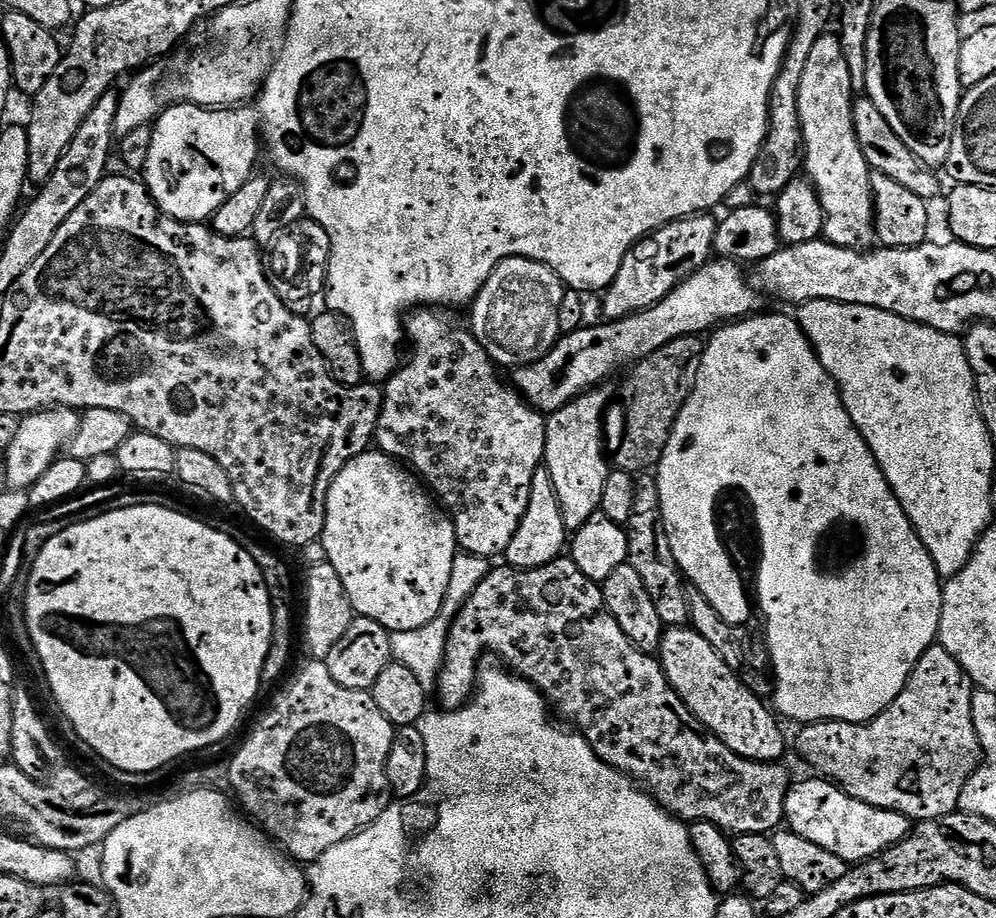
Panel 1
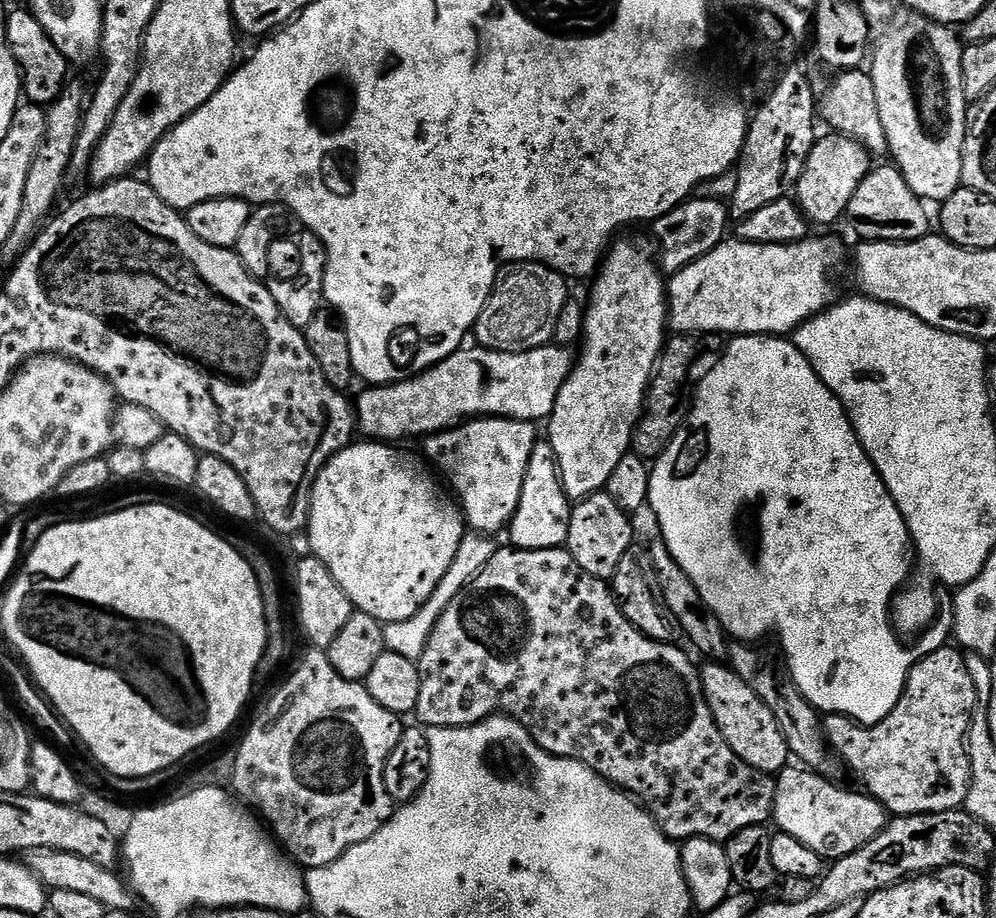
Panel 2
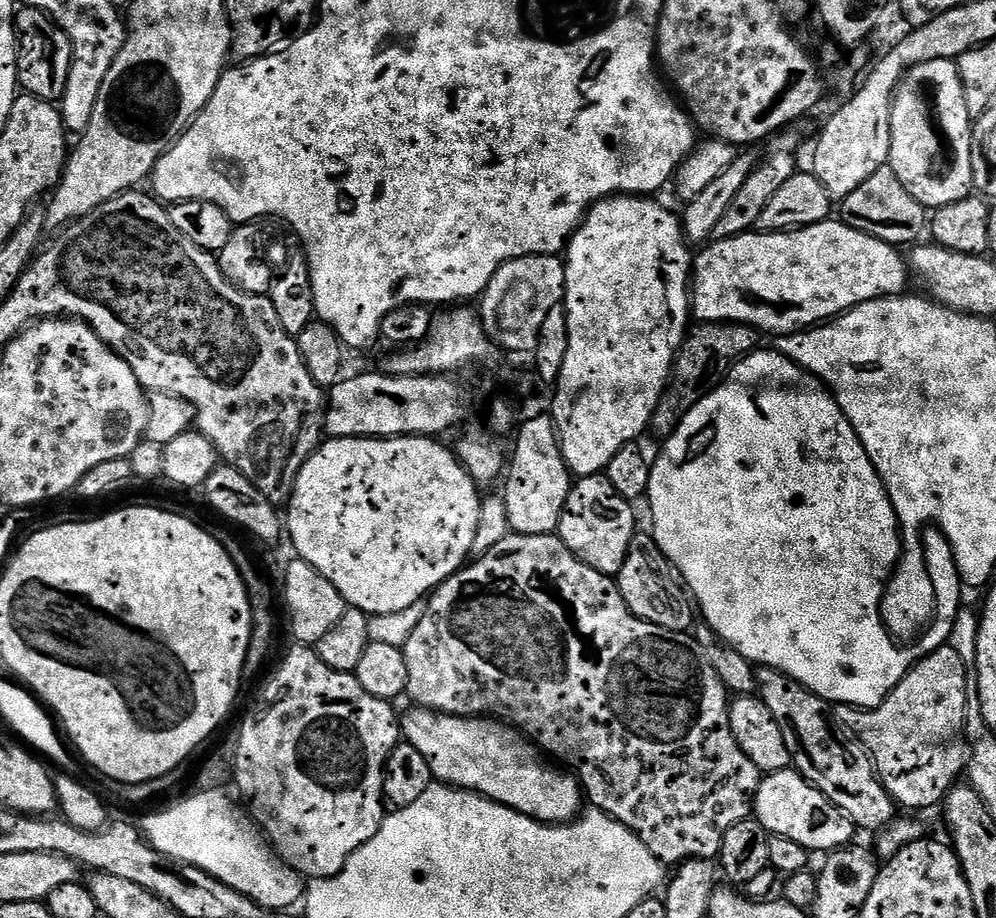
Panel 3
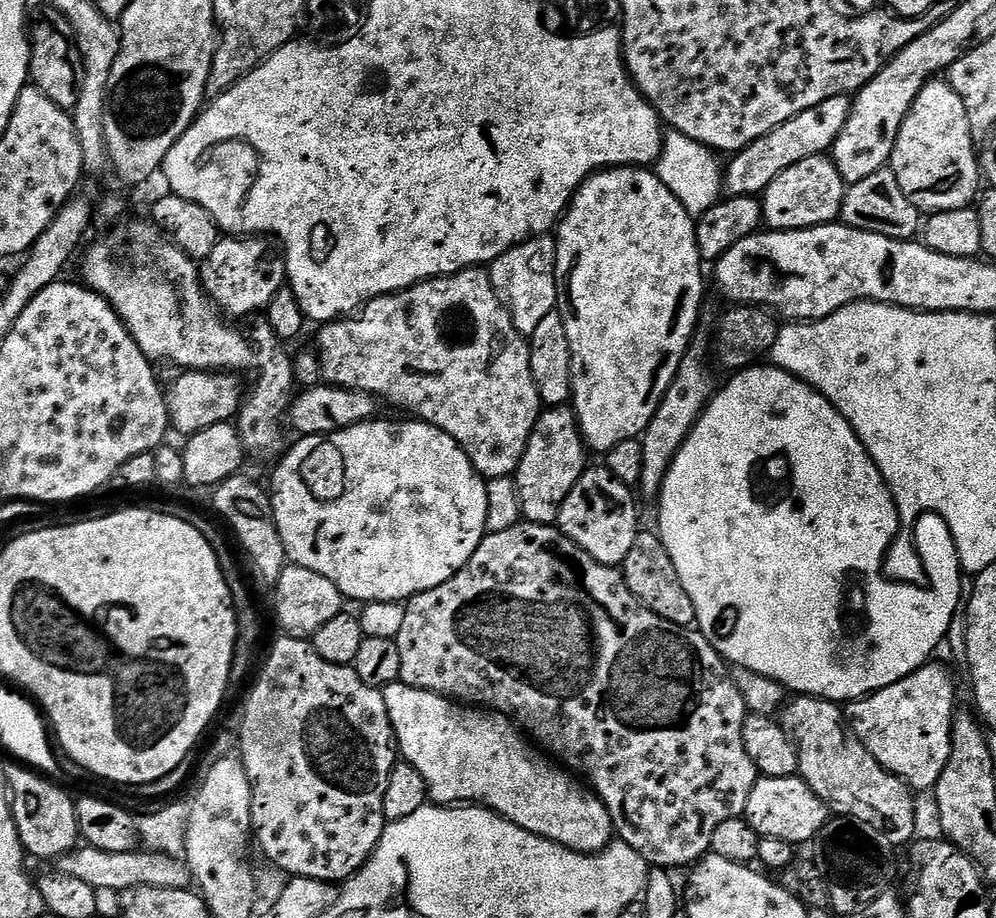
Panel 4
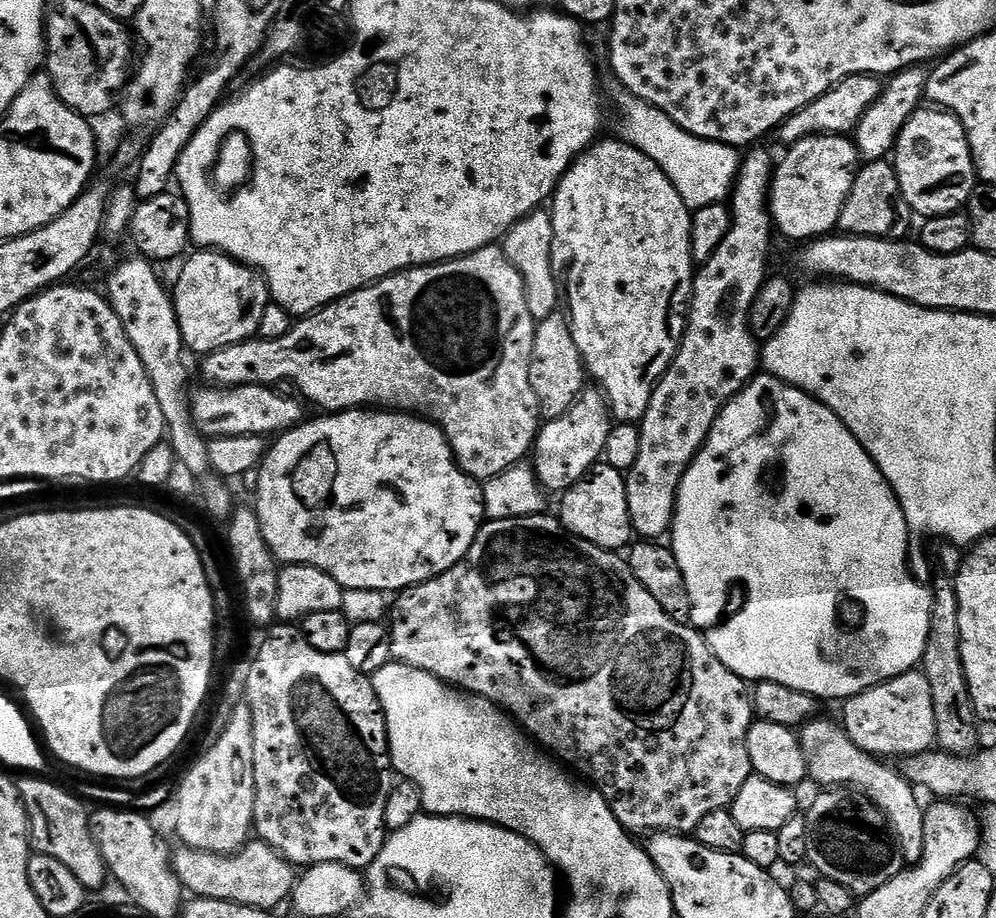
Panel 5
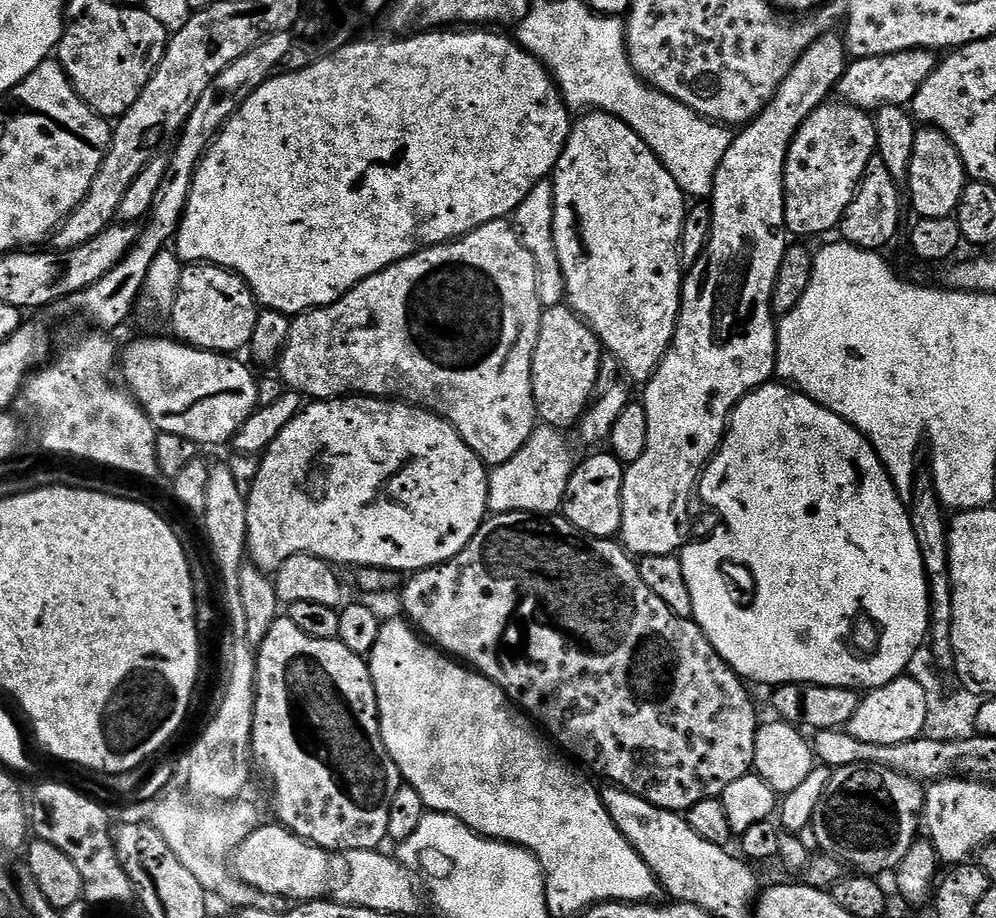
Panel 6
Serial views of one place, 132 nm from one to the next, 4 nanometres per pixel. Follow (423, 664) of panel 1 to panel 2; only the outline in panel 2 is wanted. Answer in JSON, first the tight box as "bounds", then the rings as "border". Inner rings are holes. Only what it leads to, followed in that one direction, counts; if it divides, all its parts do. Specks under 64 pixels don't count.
{"bounds":[384,531,498,661],"border":[[[469,531],[464,535],[458,546],[458,554],[454,554],[454,562],[450,562],[450,570],[446,570],[446,574],[442,574],[442,582],[438,582],[438,586],[434,586],[434,594],[430,594],[430,598],[426,598],[426,602],[420,607],[418,614],[406,618],[406,622],[390,622],[384,625],[384,647],[387,651],[402,654],[402,658],[419,661],[422,650],[426,648],[426,642],[434,630],[438,618],[442,618],[446,606],[450,606],[450,602],[454,602],[454,598],[458,598],[458,594],[463,592],[468,587],[468,583],[482,571],[486,562],[490,562],[490,558],[494,558],[498,544],[497,541],[492,540],[495,539],[491,535],[474,531]]]}

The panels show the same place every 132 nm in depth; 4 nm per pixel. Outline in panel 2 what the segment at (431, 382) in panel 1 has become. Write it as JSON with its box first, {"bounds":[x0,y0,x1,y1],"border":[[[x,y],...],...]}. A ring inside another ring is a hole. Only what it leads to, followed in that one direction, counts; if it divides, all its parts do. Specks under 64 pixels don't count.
{"bounds":[423,416,538,533],"border":[[[489,416],[461,422],[455,428],[435,432],[423,441],[423,455],[427,463],[442,480],[444,475],[443,483],[454,493],[465,525],[471,531],[503,533],[512,523],[522,496],[526,462],[530,460],[538,439],[538,433],[532,428],[535,427],[527,420],[504,420],[500,416]]]}

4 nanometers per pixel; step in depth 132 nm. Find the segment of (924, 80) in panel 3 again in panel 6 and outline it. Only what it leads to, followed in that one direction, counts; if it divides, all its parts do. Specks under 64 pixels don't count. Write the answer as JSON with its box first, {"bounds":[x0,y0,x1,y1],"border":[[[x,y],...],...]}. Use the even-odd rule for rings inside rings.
{"bounds":[906,127,970,218],"border":[[[921,127],[914,140],[914,158],[910,162],[910,170],[906,187],[912,195],[912,208],[917,217],[942,218],[953,215],[962,198],[964,185],[970,177],[964,170],[964,163],[950,138],[937,128]]]}

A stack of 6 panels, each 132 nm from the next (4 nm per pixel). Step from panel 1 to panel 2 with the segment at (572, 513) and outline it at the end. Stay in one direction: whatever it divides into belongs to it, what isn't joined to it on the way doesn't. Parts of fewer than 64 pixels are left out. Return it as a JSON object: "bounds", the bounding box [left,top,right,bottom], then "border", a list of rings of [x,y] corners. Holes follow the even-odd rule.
{"bounds":[546,239,670,501],"border":[[[617,239],[609,247],[600,267],[591,281],[592,293],[586,299],[584,329],[578,344],[578,355],[572,372],[566,378],[562,390],[558,390],[558,402],[546,421],[546,439],[556,455],[556,467],[560,469],[560,483],[569,501],[584,500],[595,492],[607,489],[614,466],[632,448],[632,437],[644,411],[652,372],[665,346],[666,321],[670,309],[666,299],[666,280],[658,267],[636,244]]]}

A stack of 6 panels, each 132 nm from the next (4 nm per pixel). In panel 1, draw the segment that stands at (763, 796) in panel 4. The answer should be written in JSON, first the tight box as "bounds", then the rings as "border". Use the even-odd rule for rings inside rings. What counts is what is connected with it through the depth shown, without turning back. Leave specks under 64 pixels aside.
{"bounds":[784,779,910,866],"border":[[[811,779],[800,780],[797,784],[795,781],[789,787],[784,807],[787,827],[806,838],[806,842],[814,842],[822,846],[822,850],[838,854],[838,858],[851,866],[882,854],[908,837],[910,821],[900,812],[875,808],[858,798],[850,798],[830,780]]]}

